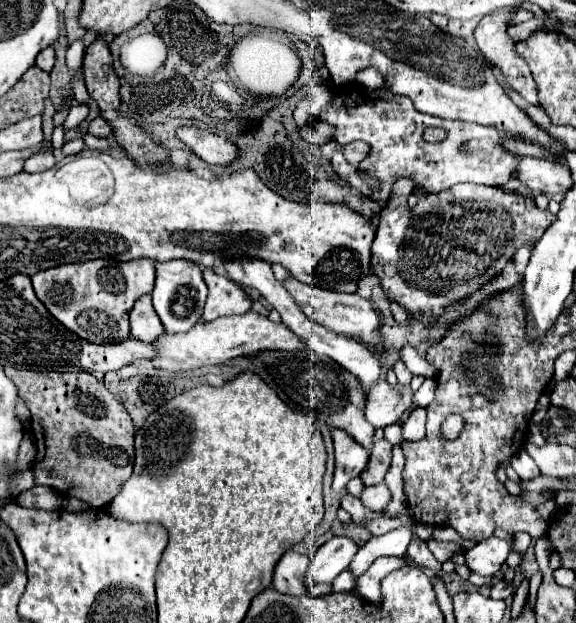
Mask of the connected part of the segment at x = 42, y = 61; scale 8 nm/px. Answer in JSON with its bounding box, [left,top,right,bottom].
[36,47,54,73]

